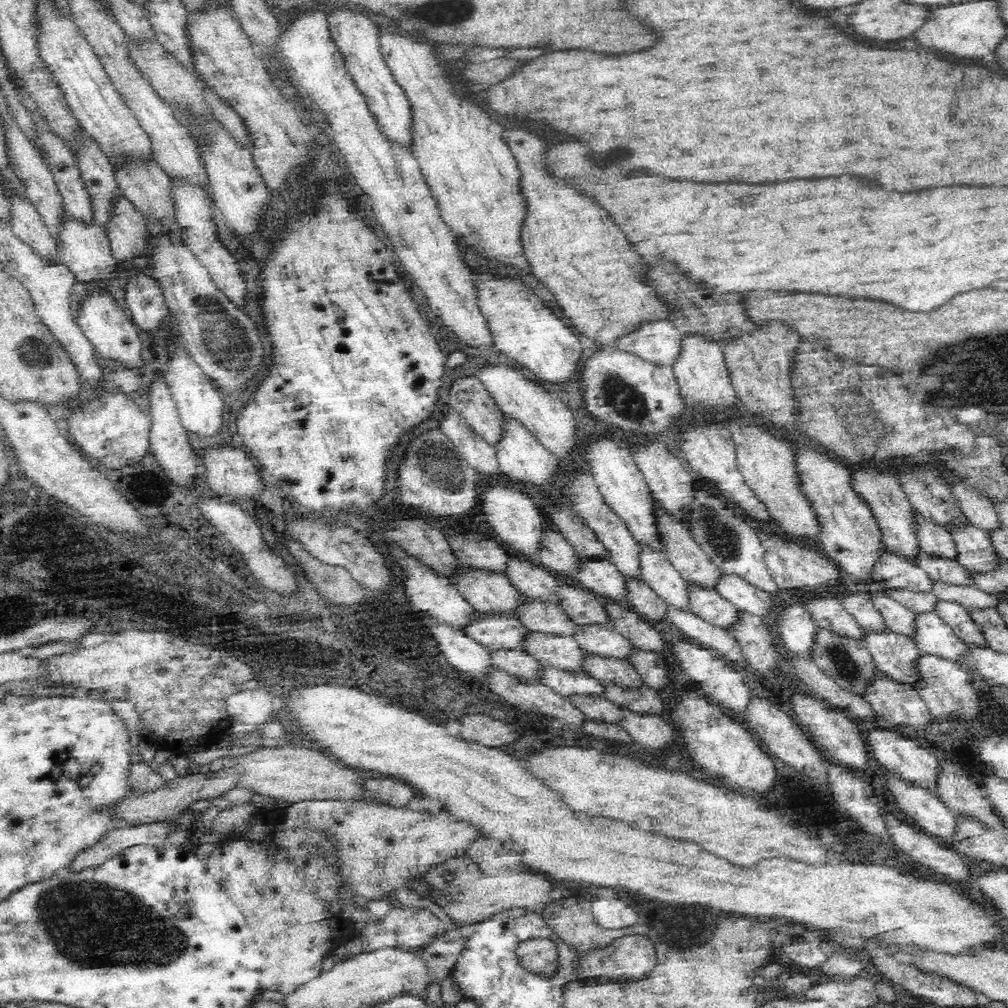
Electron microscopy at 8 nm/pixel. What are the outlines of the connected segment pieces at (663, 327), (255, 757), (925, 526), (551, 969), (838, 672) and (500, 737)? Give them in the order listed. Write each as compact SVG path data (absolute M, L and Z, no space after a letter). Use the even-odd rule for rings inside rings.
M658 321L633 335L623 338L617 350L634 355L657 368L670 368L678 363L683 349L683 334L672 323Z
M283 745L278 747L261 747L248 754L236 754L236 756L222 757L222 771L234 771L236 773L236 782L234 789L244 789L250 795L270 796L277 801L298 802L302 800L356 800L356 794L363 793L360 785L364 781L358 771L340 766L334 759L326 756L316 749L308 747L298 747L292 745Z
M918 515L918 538L921 552L930 558L956 561L958 558L957 544L953 534Z
M532 939L517 950L519 963L538 977L552 978L559 970L559 952L554 939Z
M820 629L816 643L816 664L822 672L832 677L838 686L860 697L867 695L866 691L877 679L877 666L865 643L838 637L826 629Z
M468 714L460 718L460 738L472 740L488 748L496 748L510 742L510 726L490 716Z

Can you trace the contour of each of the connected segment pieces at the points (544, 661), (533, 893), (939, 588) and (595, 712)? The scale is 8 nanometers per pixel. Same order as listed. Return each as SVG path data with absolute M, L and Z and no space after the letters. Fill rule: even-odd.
M531 631L525 650L543 667L588 676L585 663L591 656L574 638L552 637Z
M458 857L446 860L432 872L424 876L423 881L429 889L429 898L446 916L459 926L468 930L488 919L492 914L505 912L508 909L523 908L526 911L539 912L548 902L549 893L553 890L550 882L536 874L526 872L502 872L496 876L486 876L470 858Z
M935 581L933 593L938 600L958 604L964 607L970 614L974 611L996 611L1001 603L994 595L990 595L978 587L956 587L948 586Z
M570 697L572 704L581 710L588 721L606 723L610 725L620 725L624 727L623 718L625 711L622 707L608 702L606 699L596 699L590 697Z

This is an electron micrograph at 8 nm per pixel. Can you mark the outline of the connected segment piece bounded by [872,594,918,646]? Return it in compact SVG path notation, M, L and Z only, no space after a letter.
M888 594L876 595L872 599L874 606L883 614L889 630L906 637L918 646L916 642L916 635L918 634L917 614L898 604Z

